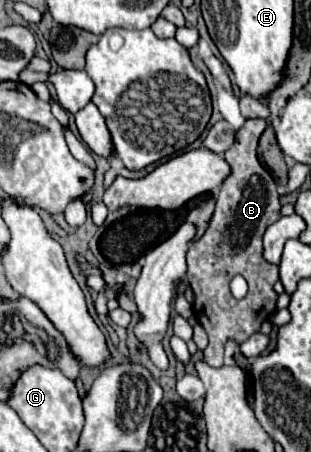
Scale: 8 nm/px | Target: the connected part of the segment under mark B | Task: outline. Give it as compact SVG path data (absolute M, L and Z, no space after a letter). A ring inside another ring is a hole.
M247 120L245 126L237 132L237 140L225 152L225 162L231 166L231 174L225 178L225 182L221 184L221 188L217 192L217 208L211 218L211 224L209 224L207 232L203 234L203 238L195 240L187 252L187 280L195 292L193 310L195 310L199 324L205 328L205 332L209 336L209 346L203 350L205 362L209 366L223 364L223 346L229 338L233 338L235 342L241 344L251 334L255 334L259 330L259 326L275 312L277 294L273 290L273 284L279 280L279 268L275 264L265 262L265 258L261 254L261 250L263 250L261 236L263 236L265 228L279 218L281 204L279 204L279 192L277 192L275 180L261 166L261 162L257 158L257 140L259 140L261 132L265 130L265 126L267 126L267 120ZM235 274L243 274L245 280L249 282L249 294L243 300L235 300L229 290L229 282Z

